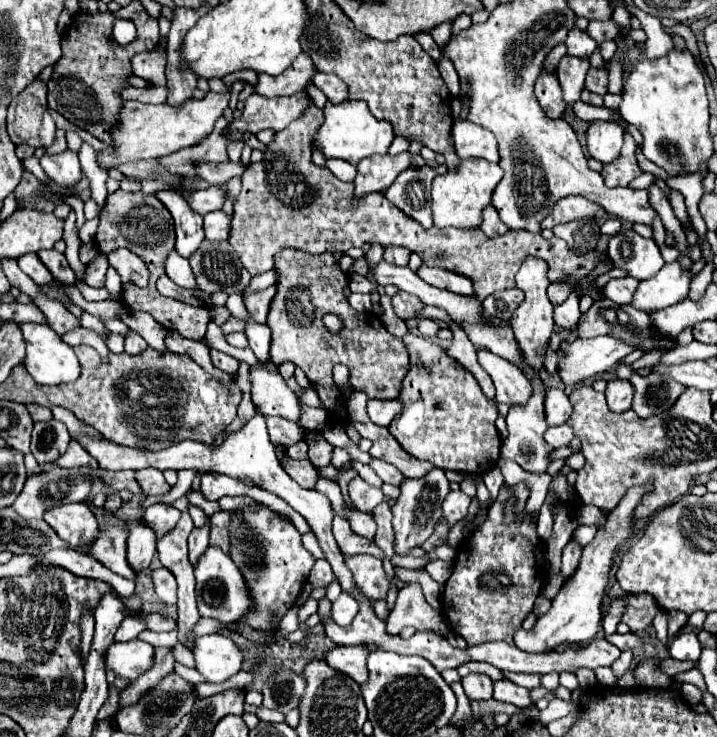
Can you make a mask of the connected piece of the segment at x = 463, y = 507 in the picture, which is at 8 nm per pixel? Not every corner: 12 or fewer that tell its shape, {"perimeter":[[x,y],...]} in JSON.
{"perimeter":[[449,492],[443,518],[449,528],[467,516],[471,496]]}

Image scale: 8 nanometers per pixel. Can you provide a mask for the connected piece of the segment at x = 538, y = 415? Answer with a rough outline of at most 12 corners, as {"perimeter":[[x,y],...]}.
{"perimeter":[[535,370],[533,396],[507,414],[501,456],[527,472],[545,474],[551,448],[543,412],[543,382]]}

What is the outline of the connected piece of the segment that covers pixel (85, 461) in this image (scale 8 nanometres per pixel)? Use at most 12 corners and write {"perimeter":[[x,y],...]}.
{"perimeter":[[71,442],[54,464],[61,468],[99,468],[81,444]]}

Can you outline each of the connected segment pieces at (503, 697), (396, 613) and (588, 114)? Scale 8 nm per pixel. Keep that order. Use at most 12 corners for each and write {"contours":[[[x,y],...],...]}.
{"contours":[[[505,680],[493,682],[493,698],[519,708],[531,706],[529,690]],[[421,584],[399,590],[385,624],[397,636],[405,626],[441,636],[451,626],[441,610],[425,602]],[[581,100],[573,104],[573,114],[585,122],[611,120],[613,112]]]}

